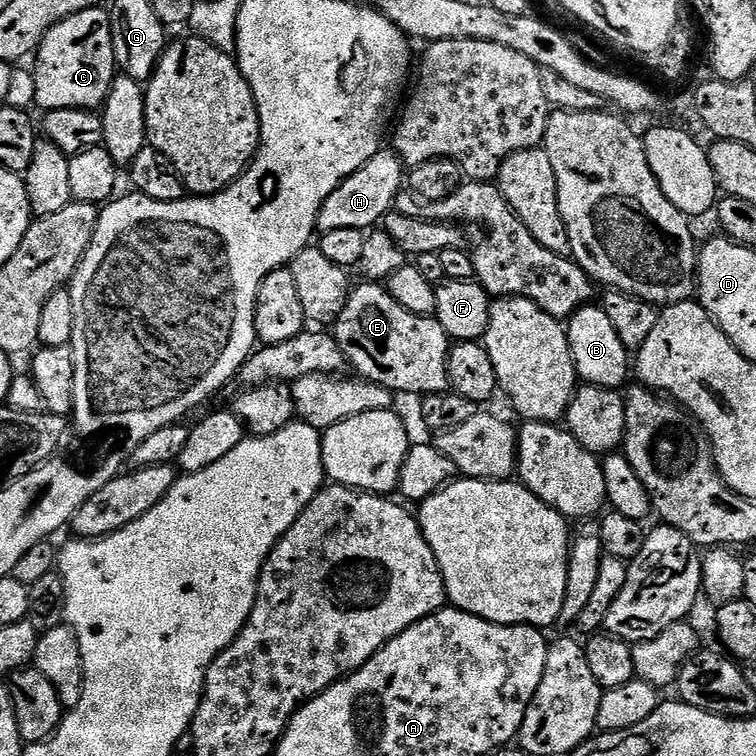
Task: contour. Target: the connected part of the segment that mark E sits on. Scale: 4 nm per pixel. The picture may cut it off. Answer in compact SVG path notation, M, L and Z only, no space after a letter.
M364 282L361 285L361 288L353 287L349 291L346 306L334 325L336 341L351 371L357 377L386 386L394 394L413 392L416 398L423 398L435 392L449 391L450 337L444 327L433 317L410 314L410 310L398 306L398 302L394 302L394 298L388 293L387 287L376 282Z

